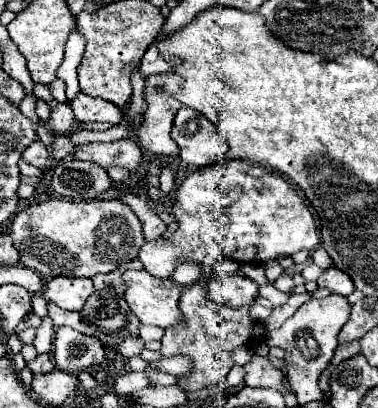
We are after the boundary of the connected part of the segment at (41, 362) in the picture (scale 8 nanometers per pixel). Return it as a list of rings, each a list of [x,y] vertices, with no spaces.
[[[38,355],[34,361],[28,363],[28,367],[30,367],[30,371],[34,375],[38,375],[38,373],[52,373],[54,361],[50,359],[50,355]]]

